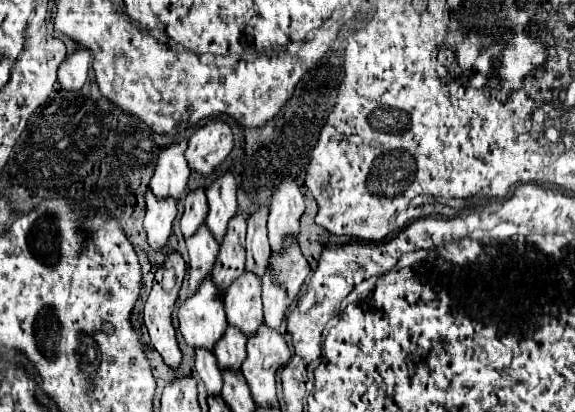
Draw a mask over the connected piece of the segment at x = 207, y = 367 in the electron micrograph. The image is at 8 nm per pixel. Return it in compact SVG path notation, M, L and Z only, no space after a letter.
M198 348L196 350L196 374L206 386L208 396L220 396L222 392L222 372L216 366L216 358L212 352Z

